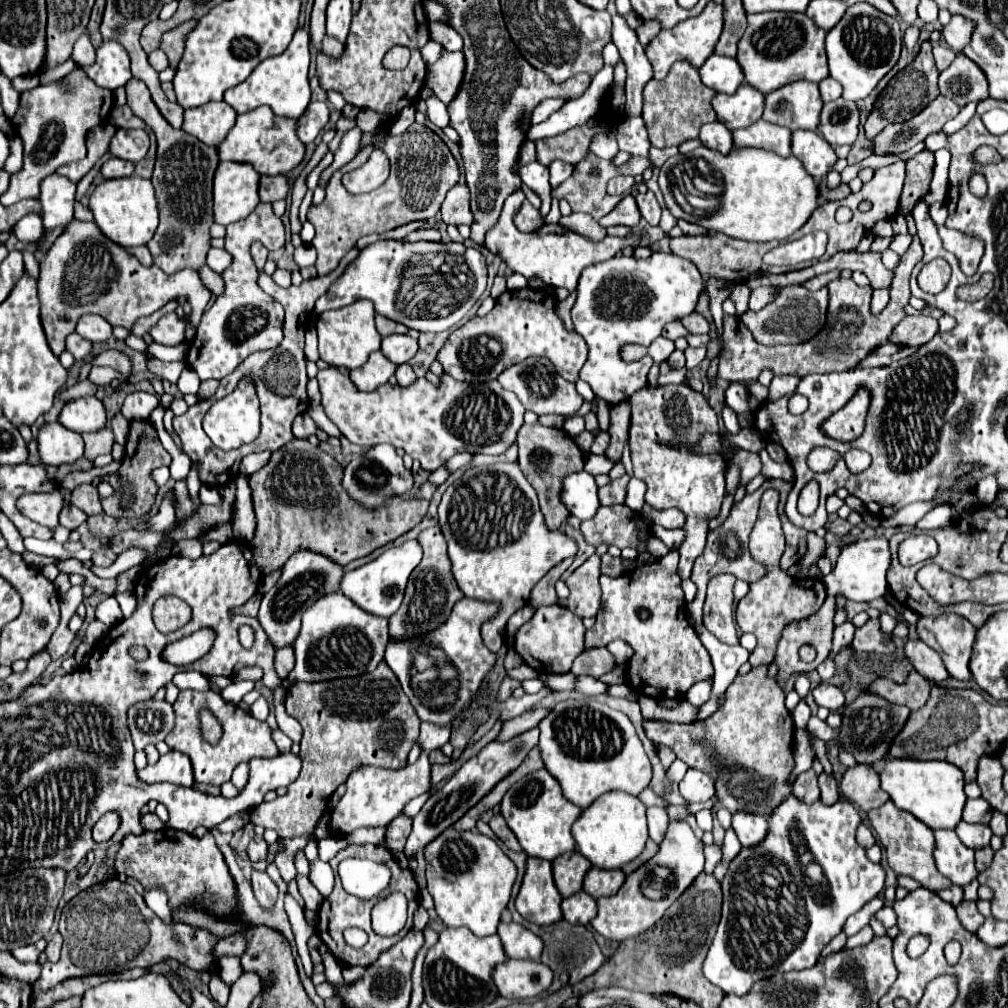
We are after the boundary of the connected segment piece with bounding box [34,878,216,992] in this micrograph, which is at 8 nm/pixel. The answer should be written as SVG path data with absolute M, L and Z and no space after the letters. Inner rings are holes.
M116 878L94 884L76 894L62 910L60 934L64 938L62 958L56 964L42 964L42 972L34 982L36 992L50 990L68 978L124 972L136 966L148 968L166 958L176 958L194 970L206 970L206 966L212 964L210 950L216 944L216 938L204 930L184 924L174 924L168 928L146 906L144 898L134 890L134 886ZM172 934L178 934L180 942L176 942Z

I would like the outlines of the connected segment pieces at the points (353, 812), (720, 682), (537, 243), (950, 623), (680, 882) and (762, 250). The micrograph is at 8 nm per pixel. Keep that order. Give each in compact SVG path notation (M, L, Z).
M424 722L420 728L420 736L416 740L422 752L414 764L410 764L408 768L400 768L400 770L384 770L378 766L368 766L368 768L352 772L346 782L346 794L338 800L336 808L332 810L330 834L346 836L346 834L352 834L356 828L388 826L414 796L420 796L430 790L428 754L434 748L440 748L442 744L446 744L448 738L450 738L450 726L442 728L442 726L430 726L428 722Z
M704 626L696 628L704 648L708 650L712 664L714 664L714 683L710 700L700 707L700 712L696 718L697 721L705 720L718 709L718 698L724 690L730 686L732 678L736 676L738 668L748 660L750 652L742 646L728 646L722 644L714 634L710 634Z
M522 190L510 194L510 198L506 198L502 214L498 218L498 226L494 230L490 230L490 234L486 234L484 246L494 256L500 256L512 272L526 276L526 280L538 278L550 288L566 288L568 292L574 292L580 272L586 266L610 260L612 256L616 256L616 252L620 252L628 244L626 238L616 238L616 236L606 236L604 240L590 240L578 232L566 230L560 224L544 224L534 232L520 232L514 226L514 216L520 210L520 206L524 204L524 200L526 200L526 196Z
M946 614L946 616L934 616L934 618L922 618L918 620L918 636L922 642L926 642L930 648L934 648L940 656L942 662L948 670L950 676L958 678L958 680L970 680L972 672L970 672L970 656L972 656L972 646L976 642L976 628L966 622L966 618L958 616L958 614Z
M670 822L666 838L660 844L660 852L642 868L626 876L626 882L614 896L598 898L598 916L590 922L592 928L606 940L624 942L650 930L670 904L694 882L704 868L702 840L698 840L686 822Z
M716 234L716 236L678 236L678 238L672 238L670 242L670 248L676 256L682 256L682 258L688 258L692 260L698 270L702 272L702 278L704 282L708 280L708 276L716 276L716 278L722 278L722 280L728 280L730 282L730 272L742 272L744 278L746 274L750 272L758 272L758 270L768 270L768 272L776 272L774 266L766 266L762 262L762 256L774 248L776 242L746 242L746 240L734 240L726 234Z

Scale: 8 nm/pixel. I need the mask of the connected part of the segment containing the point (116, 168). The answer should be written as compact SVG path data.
M110 158L108 162L104 162L100 172L102 172L104 178L124 178L124 176L132 176L134 168L136 168L134 162L120 160L120 158Z

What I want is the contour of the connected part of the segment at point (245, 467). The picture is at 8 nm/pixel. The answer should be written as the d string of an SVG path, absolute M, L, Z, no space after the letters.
M256 452L256 454L248 454L242 458L242 464L240 464L240 472L242 474L254 474L256 470L260 470L270 458L270 452Z

